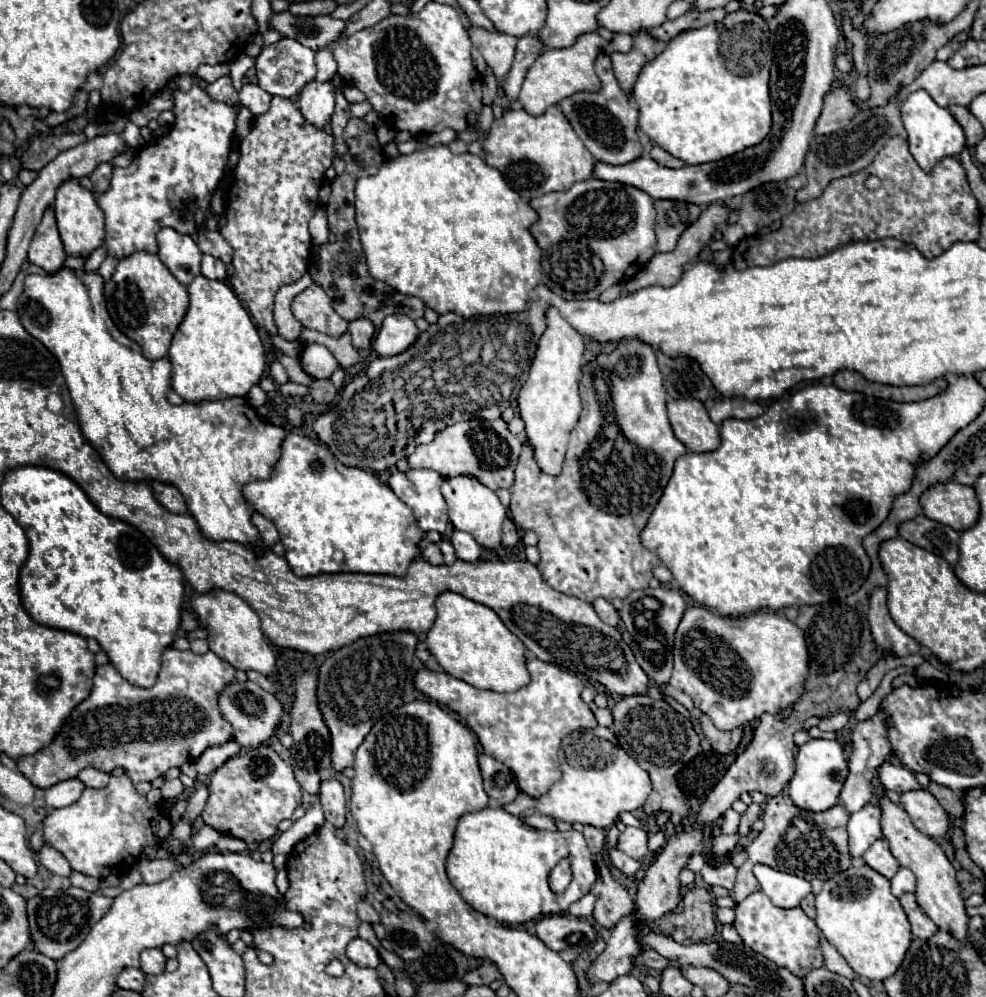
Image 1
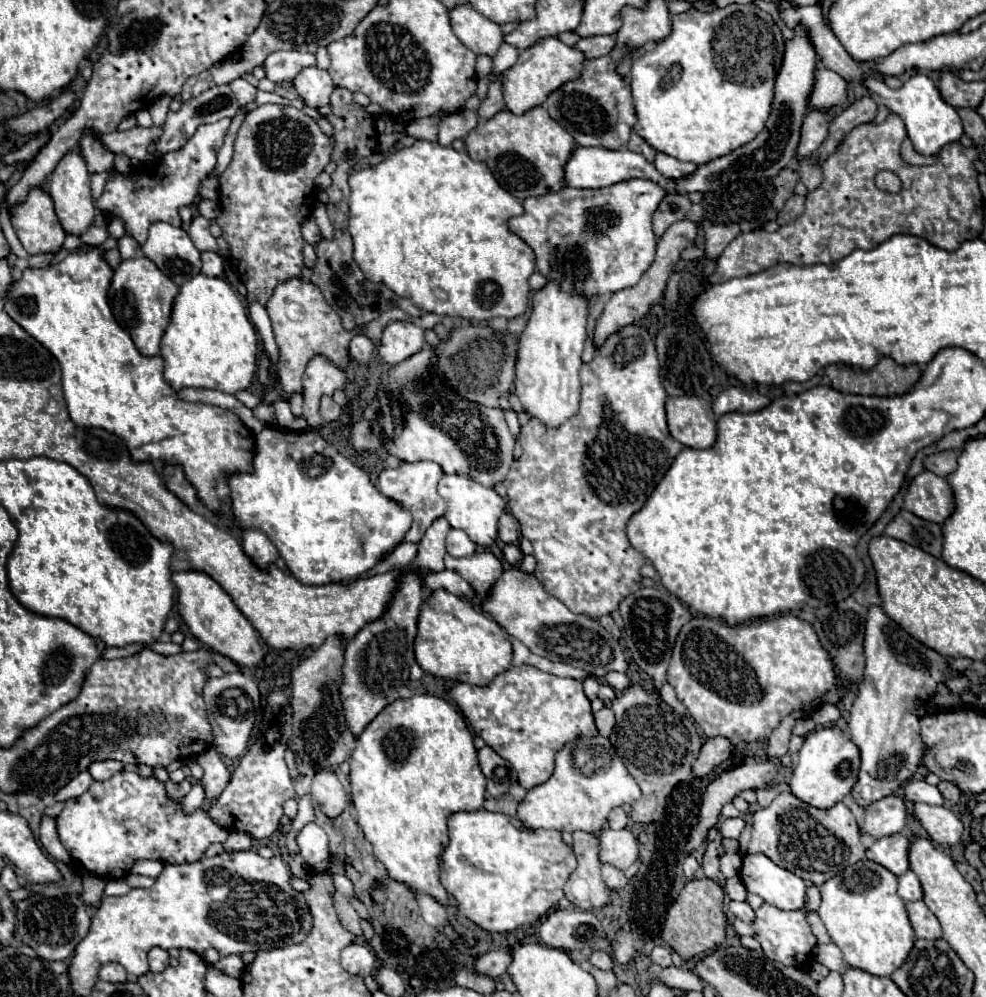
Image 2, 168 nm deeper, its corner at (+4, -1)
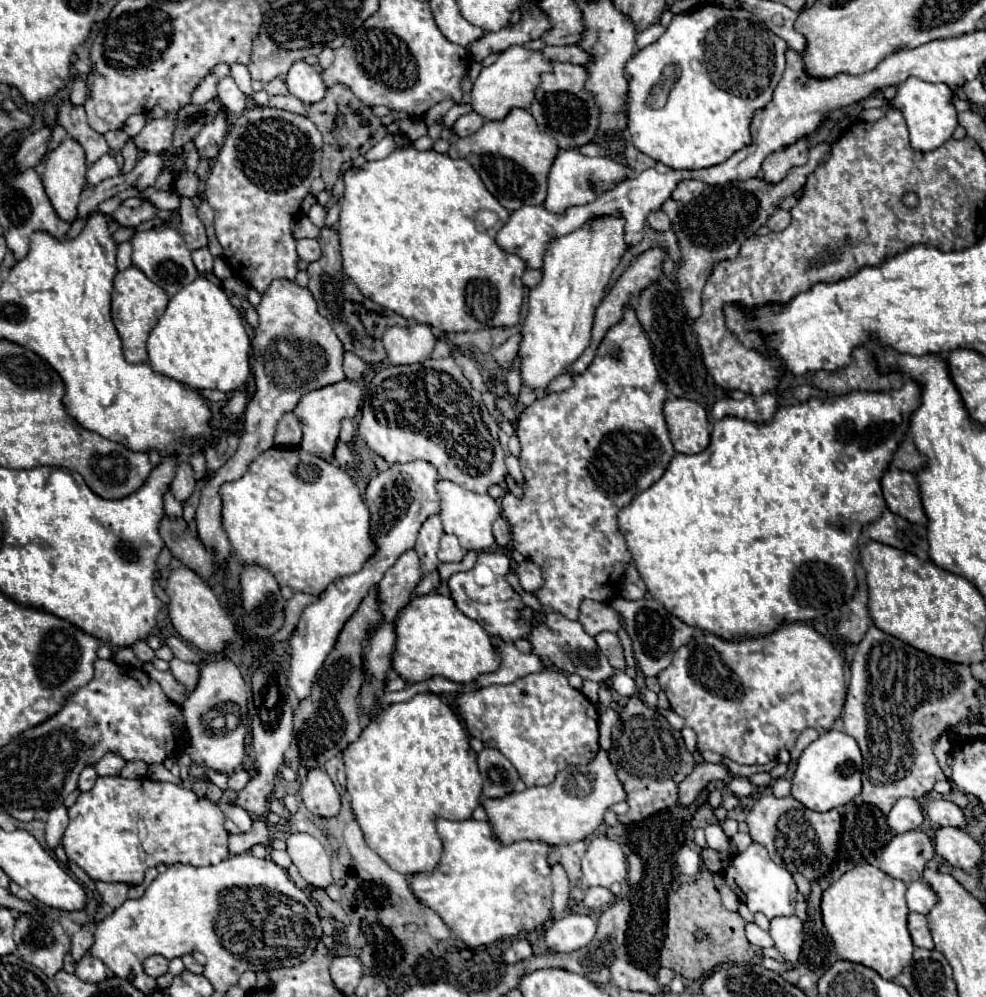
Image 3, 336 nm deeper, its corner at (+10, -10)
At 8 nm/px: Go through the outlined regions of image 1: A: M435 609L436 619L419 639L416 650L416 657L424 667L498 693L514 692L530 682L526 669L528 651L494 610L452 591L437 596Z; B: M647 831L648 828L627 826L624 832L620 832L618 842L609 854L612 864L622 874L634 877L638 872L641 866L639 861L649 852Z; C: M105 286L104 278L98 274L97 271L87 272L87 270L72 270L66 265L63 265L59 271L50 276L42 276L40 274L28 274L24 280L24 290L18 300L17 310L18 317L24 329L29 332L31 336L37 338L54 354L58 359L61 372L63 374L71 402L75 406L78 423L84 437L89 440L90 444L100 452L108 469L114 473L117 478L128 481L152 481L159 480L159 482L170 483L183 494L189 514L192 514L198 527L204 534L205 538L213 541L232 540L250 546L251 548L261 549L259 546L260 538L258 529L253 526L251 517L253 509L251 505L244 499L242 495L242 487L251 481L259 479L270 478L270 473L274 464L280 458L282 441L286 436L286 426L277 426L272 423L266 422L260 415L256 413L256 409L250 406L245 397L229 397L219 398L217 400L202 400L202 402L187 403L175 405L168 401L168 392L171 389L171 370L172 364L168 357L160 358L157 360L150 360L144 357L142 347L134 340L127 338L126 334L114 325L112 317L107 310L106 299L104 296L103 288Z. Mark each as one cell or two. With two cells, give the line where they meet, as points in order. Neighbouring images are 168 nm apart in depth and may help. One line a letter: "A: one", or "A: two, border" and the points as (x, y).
A: two, border (422, 638), (425, 648), (443, 670)
B: two, border (615, 848), (617, 847), (627, 855), (639, 860)
C: one

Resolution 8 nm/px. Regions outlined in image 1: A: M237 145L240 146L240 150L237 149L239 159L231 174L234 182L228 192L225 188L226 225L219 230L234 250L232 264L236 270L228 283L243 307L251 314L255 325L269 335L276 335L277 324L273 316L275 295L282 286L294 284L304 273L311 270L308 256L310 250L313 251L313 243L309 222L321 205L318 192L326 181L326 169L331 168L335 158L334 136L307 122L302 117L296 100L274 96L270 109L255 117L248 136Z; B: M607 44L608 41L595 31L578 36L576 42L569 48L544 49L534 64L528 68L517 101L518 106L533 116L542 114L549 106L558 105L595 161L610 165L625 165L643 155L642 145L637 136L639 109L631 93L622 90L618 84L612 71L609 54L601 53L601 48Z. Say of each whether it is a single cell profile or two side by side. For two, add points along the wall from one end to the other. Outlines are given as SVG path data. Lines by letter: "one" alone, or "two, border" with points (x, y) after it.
A: one
B: two, border (601, 53), (593, 62), (600, 87), (595, 91), (572, 93), (556, 104)

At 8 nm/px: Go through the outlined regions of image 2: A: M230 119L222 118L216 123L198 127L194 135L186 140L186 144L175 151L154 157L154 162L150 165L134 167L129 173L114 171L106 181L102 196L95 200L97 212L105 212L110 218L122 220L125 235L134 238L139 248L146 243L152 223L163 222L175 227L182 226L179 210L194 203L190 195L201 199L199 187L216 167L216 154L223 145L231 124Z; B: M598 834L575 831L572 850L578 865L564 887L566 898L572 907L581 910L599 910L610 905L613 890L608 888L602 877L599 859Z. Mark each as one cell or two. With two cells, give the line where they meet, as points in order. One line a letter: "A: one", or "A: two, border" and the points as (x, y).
A: one
B: one

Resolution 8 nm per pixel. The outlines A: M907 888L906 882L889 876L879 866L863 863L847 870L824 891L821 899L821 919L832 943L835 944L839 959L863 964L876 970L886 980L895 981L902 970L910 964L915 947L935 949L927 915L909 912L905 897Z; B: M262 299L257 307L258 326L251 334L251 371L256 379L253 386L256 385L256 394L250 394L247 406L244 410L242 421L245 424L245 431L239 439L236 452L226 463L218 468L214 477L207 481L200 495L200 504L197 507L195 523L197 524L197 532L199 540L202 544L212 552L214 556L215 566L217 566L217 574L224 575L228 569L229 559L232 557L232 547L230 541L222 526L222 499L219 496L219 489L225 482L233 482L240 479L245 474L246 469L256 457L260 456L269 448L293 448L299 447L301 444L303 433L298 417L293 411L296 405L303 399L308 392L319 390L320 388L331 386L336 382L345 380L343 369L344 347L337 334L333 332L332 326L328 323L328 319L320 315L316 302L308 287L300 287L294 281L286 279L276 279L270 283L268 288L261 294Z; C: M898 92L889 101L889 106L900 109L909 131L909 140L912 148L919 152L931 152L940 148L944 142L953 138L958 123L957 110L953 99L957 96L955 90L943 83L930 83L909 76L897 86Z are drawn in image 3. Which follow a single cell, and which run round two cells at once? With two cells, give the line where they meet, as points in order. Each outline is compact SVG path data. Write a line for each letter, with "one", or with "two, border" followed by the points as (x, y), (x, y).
A: two, border (909, 912), (906, 918), (906, 926), (915, 946)
B: two, border (292, 411), (288, 411), (275, 425), (273, 434), (275, 446)
C: one

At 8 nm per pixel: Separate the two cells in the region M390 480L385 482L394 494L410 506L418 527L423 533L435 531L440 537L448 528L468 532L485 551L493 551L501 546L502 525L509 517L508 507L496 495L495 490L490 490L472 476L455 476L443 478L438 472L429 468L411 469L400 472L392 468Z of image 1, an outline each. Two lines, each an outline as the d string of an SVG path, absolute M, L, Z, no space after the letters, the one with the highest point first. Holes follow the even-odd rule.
M392 468L390 473L392 473L390 480L386 479L385 482L402 502L410 506L416 521L416 527L423 533L435 531L439 533L440 537L444 536L443 532L446 530L446 526L450 528L450 523L446 500L441 494L443 476L440 476L434 470L429 470L429 468L411 469L407 472L400 472L398 469Z
M455 476L443 478L441 494L444 496L449 511L449 523L452 529L468 532L485 551L493 551L501 546L502 525L509 517L508 507L496 495L472 476Z

